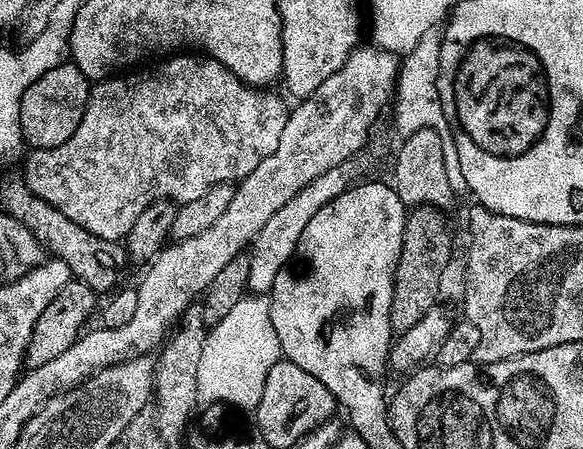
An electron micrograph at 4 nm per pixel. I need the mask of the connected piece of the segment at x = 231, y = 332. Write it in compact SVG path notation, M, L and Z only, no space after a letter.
M248 294L243 297L221 322L210 325L205 338L205 350L201 350L201 362L197 365L197 390L203 402L222 401L227 406L244 404L247 410L254 410L261 402L261 390L265 390L265 378L269 370L281 358L277 330L273 330L271 297L267 294Z

